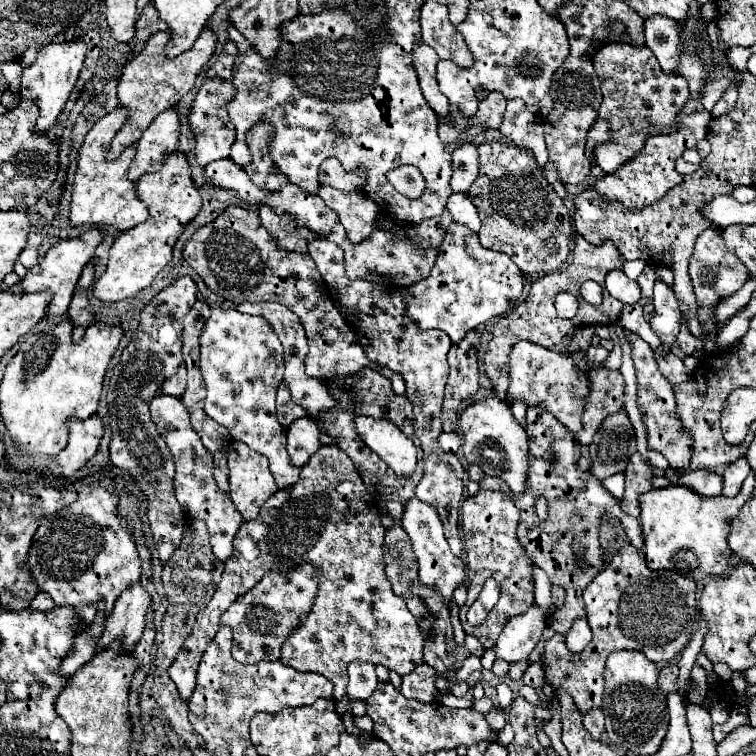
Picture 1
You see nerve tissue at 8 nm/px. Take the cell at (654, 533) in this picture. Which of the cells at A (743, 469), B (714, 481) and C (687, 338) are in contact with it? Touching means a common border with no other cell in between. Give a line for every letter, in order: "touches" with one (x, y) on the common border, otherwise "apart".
A: touches (740, 488)
B: touches (698, 492)
C: apart

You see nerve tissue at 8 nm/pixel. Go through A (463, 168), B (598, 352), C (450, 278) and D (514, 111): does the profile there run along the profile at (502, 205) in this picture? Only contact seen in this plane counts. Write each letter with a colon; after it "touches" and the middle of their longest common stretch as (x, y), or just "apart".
A: touches (479, 168)
B: apart
C: touches (502, 253)
D: touches (526, 149)

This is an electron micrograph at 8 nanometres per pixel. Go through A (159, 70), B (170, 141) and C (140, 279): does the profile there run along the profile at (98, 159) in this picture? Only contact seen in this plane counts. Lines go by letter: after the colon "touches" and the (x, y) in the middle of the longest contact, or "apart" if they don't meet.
A: touches (116, 134)
B: touches (131, 163)
C: touches (146, 207)

